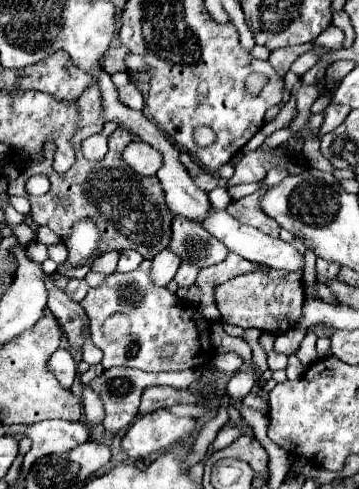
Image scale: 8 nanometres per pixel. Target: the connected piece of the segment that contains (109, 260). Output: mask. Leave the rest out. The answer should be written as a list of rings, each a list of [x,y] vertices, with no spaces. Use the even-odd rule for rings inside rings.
[[[107,251],[107,253],[103,253],[101,257],[95,259],[91,271],[111,275],[115,271],[115,267],[117,267],[117,261],[119,261],[119,251]]]

